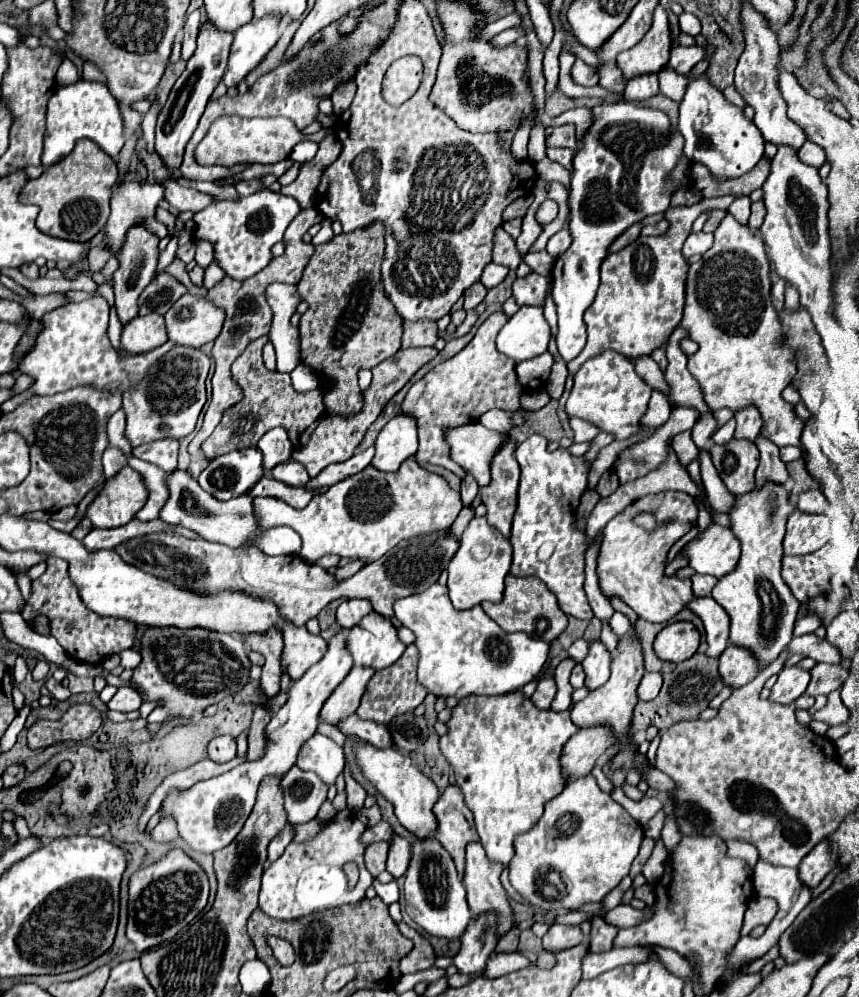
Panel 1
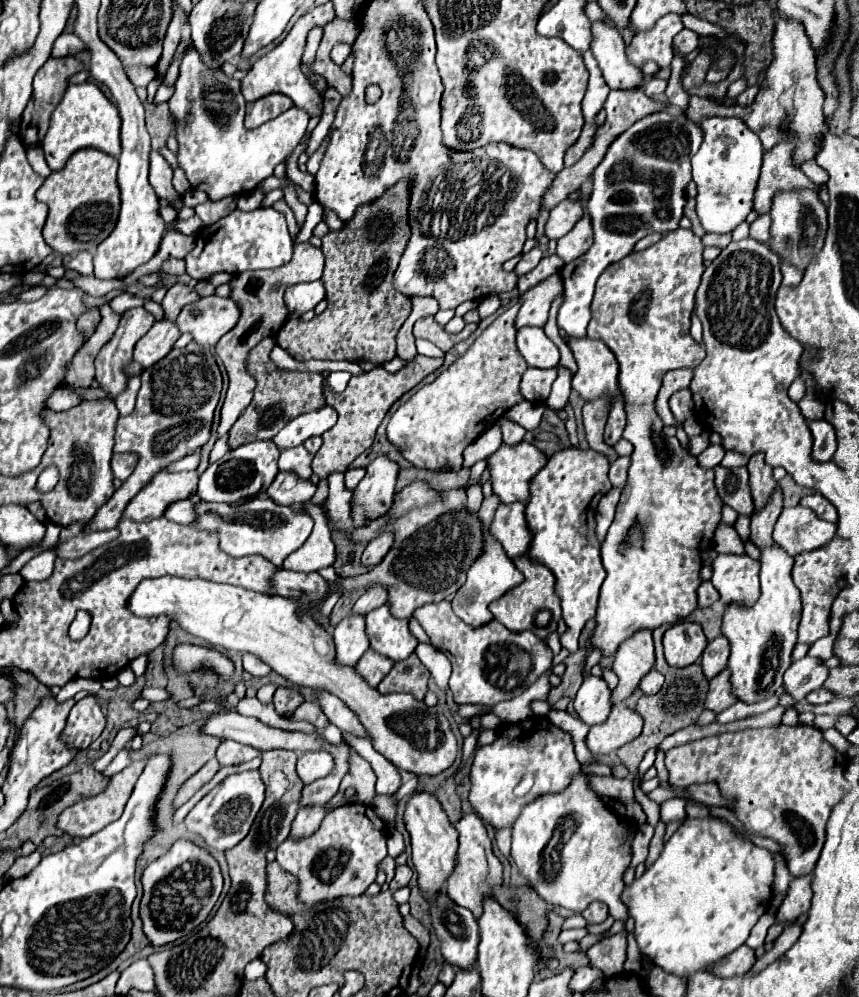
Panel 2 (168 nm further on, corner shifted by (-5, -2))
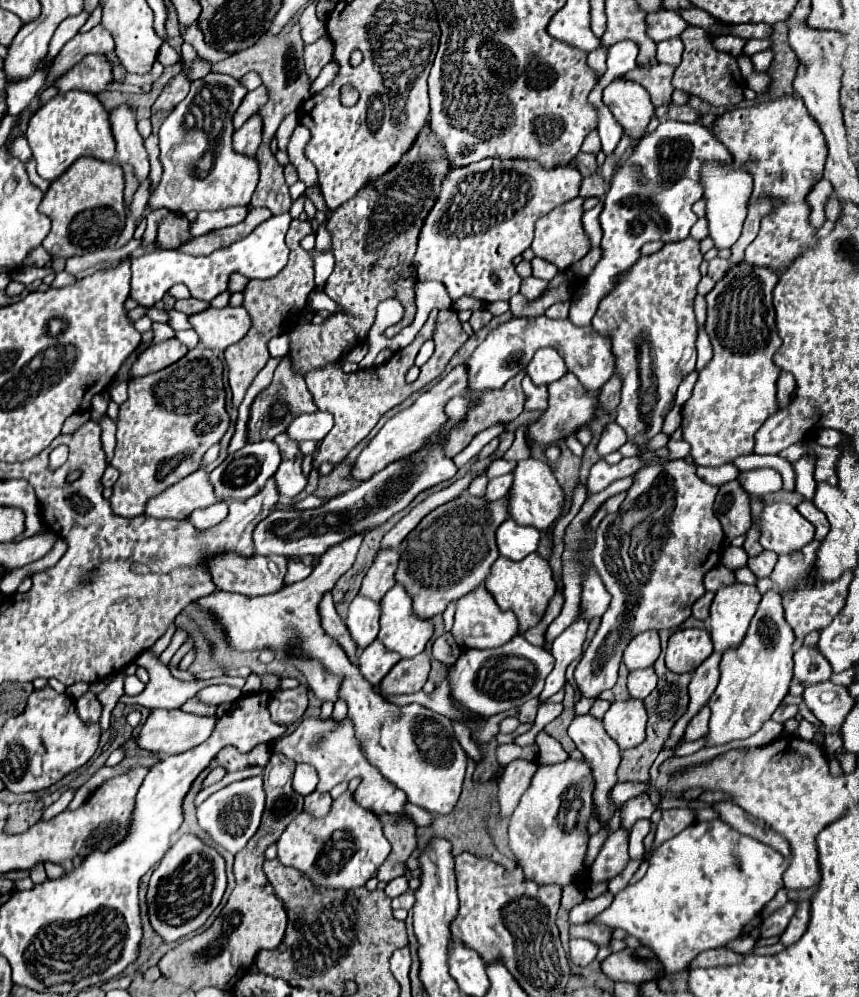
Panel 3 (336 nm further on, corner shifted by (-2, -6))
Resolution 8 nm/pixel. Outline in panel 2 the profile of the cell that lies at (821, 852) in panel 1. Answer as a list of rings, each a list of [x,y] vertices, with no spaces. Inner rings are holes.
[[[812,874],[806,876],[798,876],[790,882],[790,890],[782,902],[782,906],[778,908],[778,920],[780,922],[792,922],[796,920],[800,914],[806,914],[810,910],[810,902],[812,902]]]

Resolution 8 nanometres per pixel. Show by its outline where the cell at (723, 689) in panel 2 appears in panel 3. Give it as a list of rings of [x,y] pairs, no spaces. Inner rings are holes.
[[[703,706],[703,708],[699,710],[699,714],[689,722],[683,740],[685,740],[685,742],[691,742],[691,740],[699,740],[699,738],[703,738],[703,736],[707,734],[707,722],[709,722],[709,716],[711,716],[709,708]]]

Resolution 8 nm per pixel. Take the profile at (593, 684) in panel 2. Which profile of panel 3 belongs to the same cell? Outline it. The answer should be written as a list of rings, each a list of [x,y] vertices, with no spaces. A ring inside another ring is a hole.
[[[589,714],[575,716],[575,720],[569,726],[569,736],[575,742],[577,750],[583,754],[583,758],[591,764],[591,772],[593,772],[593,778],[595,778],[593,812],[595,812],[597,820],[601,822],[601,826],[605,828],[607,822],[613,818],[613,814],[617,810],[617,806],[611,800],[611,788],[613,788],[613,784],[617,784],[617,768],[619,768],[619,762],[621,762],[621,750],[615,744],[615,740],[607,736],[607,732],[603,728],[603,722],[593,718],[593,716],[589,716]]]

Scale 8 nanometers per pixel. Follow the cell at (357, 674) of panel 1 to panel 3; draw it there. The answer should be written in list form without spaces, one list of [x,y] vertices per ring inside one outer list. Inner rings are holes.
[[[373,640],[373,644],[361,650],[359,660],[361,660],[361,674],[365,676],[365,680],[377,686],[385,678],[385,674],[401,660],[401,656],[397,656],[397,652],[389,652],[379,640]]]

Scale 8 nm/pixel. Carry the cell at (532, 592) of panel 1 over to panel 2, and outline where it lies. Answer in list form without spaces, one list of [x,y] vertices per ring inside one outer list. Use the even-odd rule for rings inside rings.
[[[518,556],[514,558],[514,564],[516,568],[524,574],[524,582],[516,588],[512,588],[508,594],[504,594],[500,600],[492,602],[490,604],[490,612],[494,614],[494,618],[498,622],[502,622],[508,630],[512,632],[522,632],[522,630],[532,630],[540,640],[546,640],[552,632],[556,632],[556,626],[562,618],[562,610],[560,610],[560,598],[554,594],[554,574],[542,566],[542,564],[536,564],[536,562],[530,562],[526,560],[526,556]],[[542,610],[548,610],[552,614],[548,626],[544,628],[538,628],[536,626],[536,614],[542,612]]]

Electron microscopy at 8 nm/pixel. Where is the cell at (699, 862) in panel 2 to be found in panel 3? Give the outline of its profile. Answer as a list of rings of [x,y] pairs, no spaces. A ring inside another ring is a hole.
[[[707,807],[696,812],[693,826],[663,842],[649,858],[647,874],[637,884],[621,890],[613,904],[595,918],[599,924],[623,928],[627,934],[639,938],[657,954],[669,974],[681,972],[699,952],[721,948],[741,936],[741,928],[763,910],[777,890],[783,888],[781,876],[789,866],[775,848],[729,828],[729,824],[725,824],[714,809]]]

